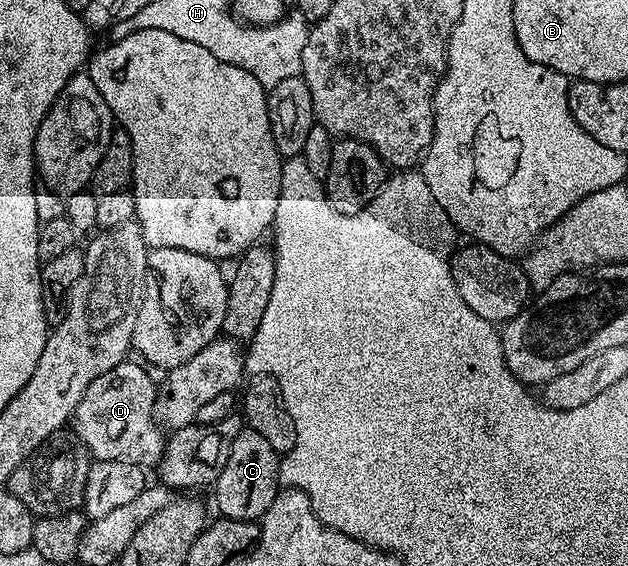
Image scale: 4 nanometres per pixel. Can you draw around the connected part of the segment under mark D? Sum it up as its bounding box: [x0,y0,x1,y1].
[72,361,164,469]

